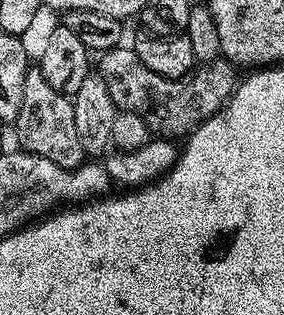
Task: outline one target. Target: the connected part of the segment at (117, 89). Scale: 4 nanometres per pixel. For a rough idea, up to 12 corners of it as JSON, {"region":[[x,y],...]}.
{"region":[[131,46],[110,48],[98,75],[116,109],[159,138],[183,138],[230,100],[222,58],[181,78],[153,74]]}

